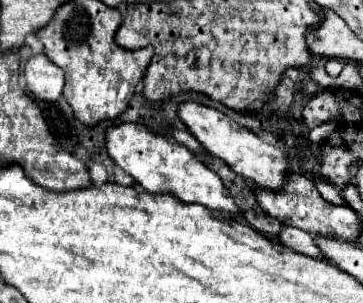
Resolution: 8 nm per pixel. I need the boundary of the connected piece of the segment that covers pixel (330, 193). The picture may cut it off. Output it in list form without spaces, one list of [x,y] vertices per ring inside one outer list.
[[[318,178],[318,180],[316,180],[316,188],[318,188],[318,192],[324,196],[324,200],[328,200],[328,202],[332,202],[332,204],[346,204],[346,200],[340,196],[340,190],[338,190],[336,186],[328,184],[324,178]]]

